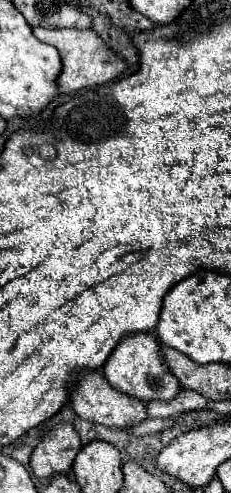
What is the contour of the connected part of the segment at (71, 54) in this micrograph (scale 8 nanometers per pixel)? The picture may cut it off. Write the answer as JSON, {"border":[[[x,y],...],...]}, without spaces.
{"border":[[[33,28],[35,38],[39,38],[41,42],[47,42],[51,46],[55,46],[61,52],[61,60],[63,60],[63,72],[57,80],[59,90],[69,94],[81,88],[91,88],[91,86],[99,86],[105,84],[113,78],[117,78],[125,68],[127,62],[123,58],[119,58],[101,38],[95,30],[47,30],[47,28]]]}

